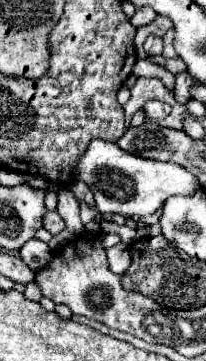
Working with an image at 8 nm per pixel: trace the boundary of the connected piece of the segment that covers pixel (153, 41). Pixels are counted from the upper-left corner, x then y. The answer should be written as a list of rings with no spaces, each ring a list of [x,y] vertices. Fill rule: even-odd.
[[[149,35],[145,39],[145,51],[147,51],[147,55],[161,55],[161,49],[163,49],[163,39],[161,37]]]

